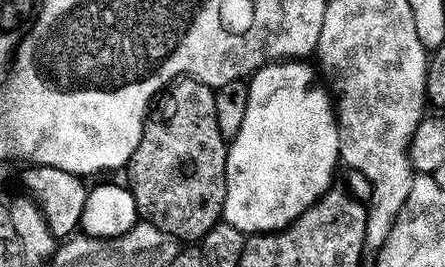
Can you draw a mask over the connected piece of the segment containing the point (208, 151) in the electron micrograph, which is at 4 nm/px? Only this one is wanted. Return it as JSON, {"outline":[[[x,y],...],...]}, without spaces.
{"outline":[[[173,81],[155,102],[144,122],[142,143],[126,167],[127,188],[132,190],[141,218],[181,243],[200,243],[222,221],[226,203],[226,167],[229,142],[218,131],[216,90],[200,81]]]}

